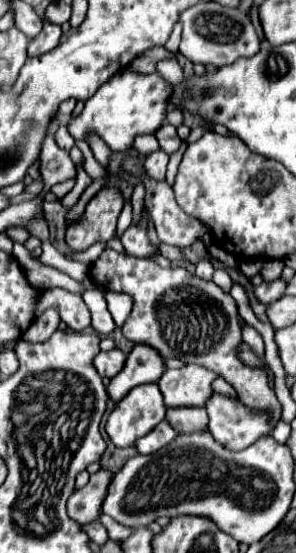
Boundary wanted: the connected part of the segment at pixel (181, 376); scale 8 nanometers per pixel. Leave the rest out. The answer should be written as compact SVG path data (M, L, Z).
M185 365L181 369L167 369L157 385L167 407L203 407L213 393L211 381L215 377L213 371L203 369L201 365Z

